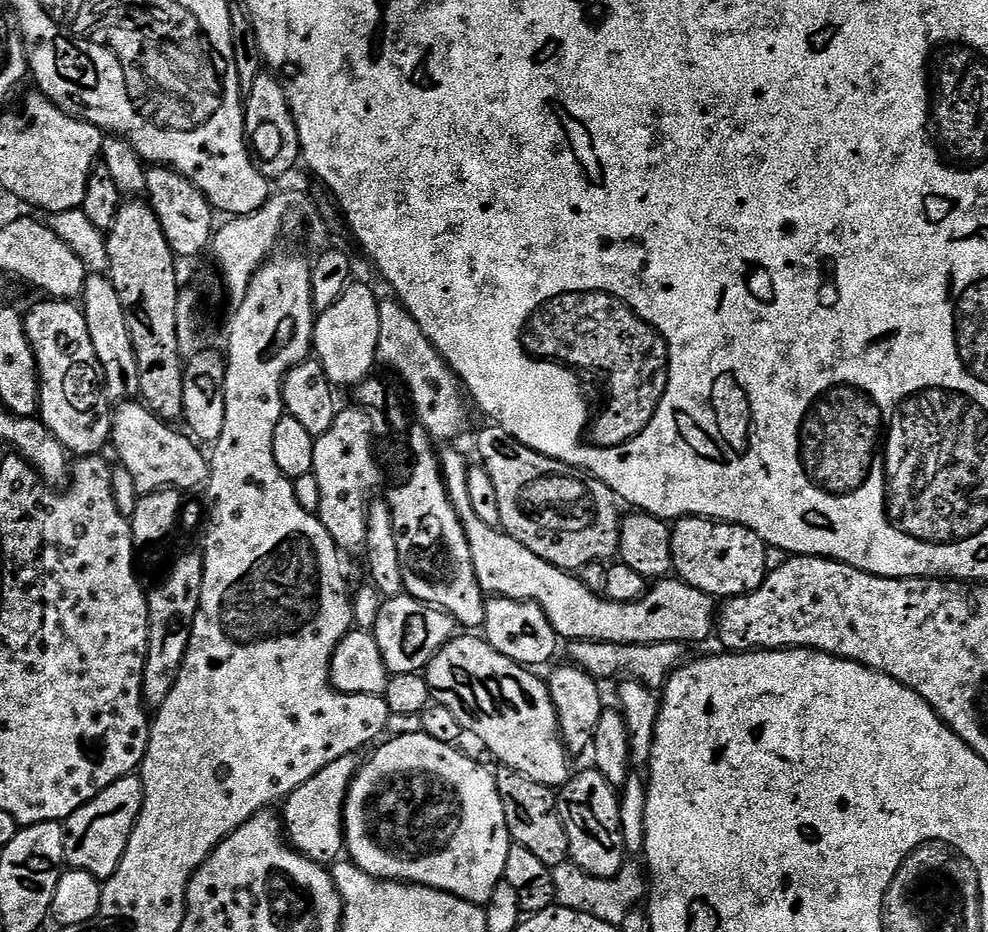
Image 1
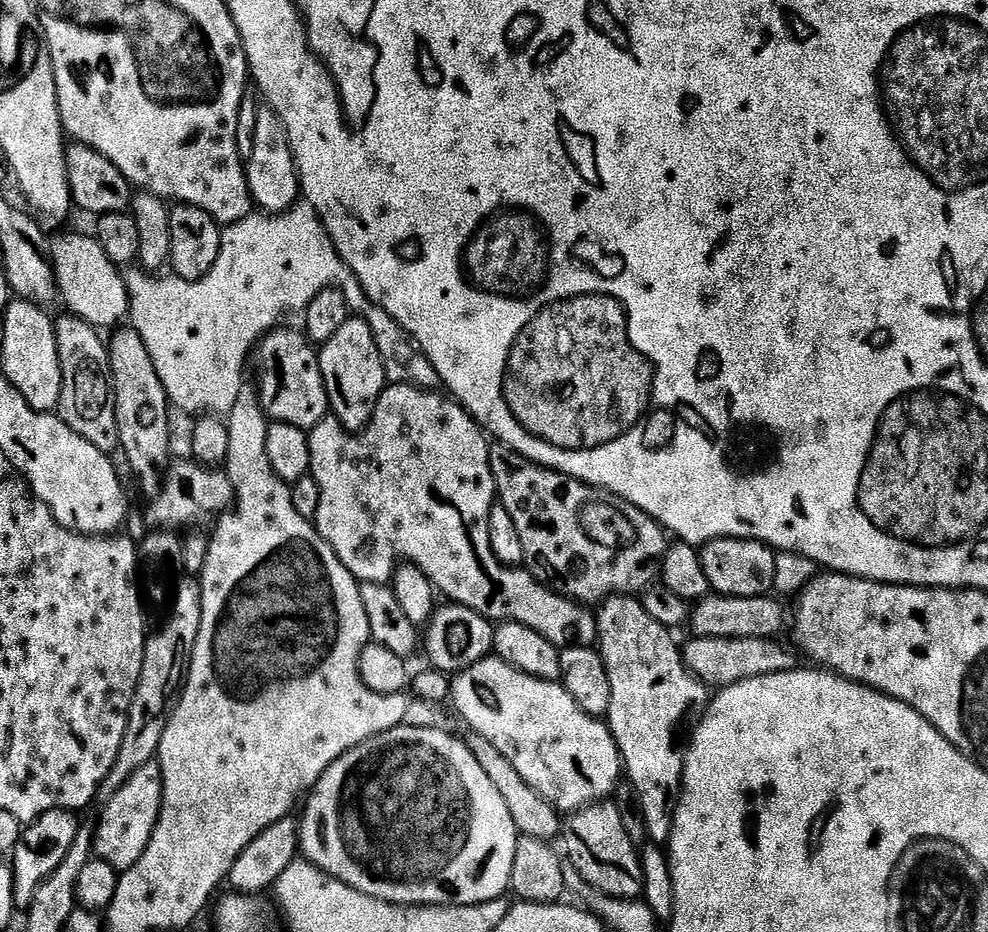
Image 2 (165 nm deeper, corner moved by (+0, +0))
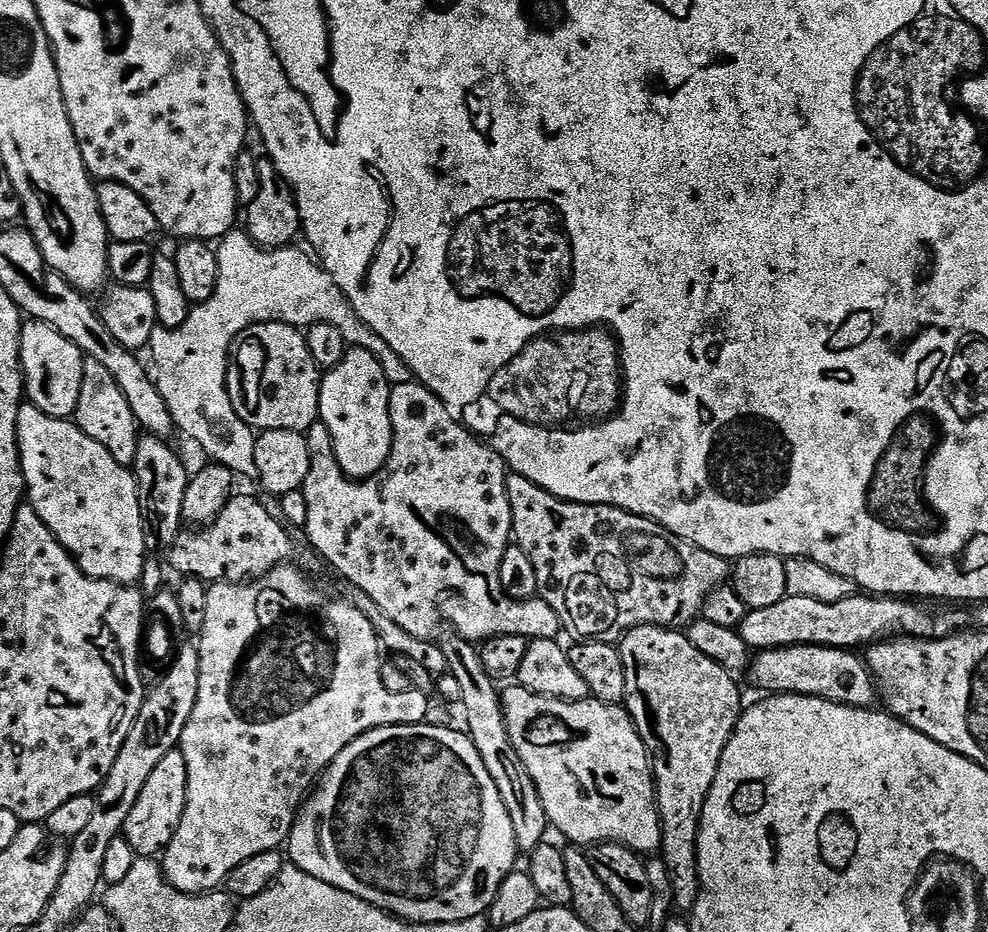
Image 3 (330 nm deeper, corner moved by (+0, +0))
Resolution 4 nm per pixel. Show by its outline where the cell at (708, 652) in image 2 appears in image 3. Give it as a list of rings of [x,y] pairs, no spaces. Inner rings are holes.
[[[803,644],[802,646],[786,646],[785,648],[765,648],[757,651],[751,657],[746,669],[746,677],[756,688],[761,688],[761,693],[775,694],[777,696],[809,696],[810,698],[822,698],[842,706],[851,708],[872,708],[878,700],[876,682],[872,679],[868,665],[860,660],[855,651],[847,648],[831,648],[830,646],[818,646],[817,644]]]

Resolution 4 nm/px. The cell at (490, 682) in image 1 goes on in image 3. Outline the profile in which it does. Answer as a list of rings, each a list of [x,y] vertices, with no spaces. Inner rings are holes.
[[[508,686],[502,692],[502,703],[506,730],[513,750],[517,752],[526,774],[534,780],[538,790],[538,798],[542,798],[542,810],[546,810],[546,818],[553,829],[576,846],[591,846],[594,844],[621,844],[637,854],[656,854],[660,850],[660,812],[656,809],[656,786],[652,779],[652,761],[642,738],[631,720],[627,709],[620,704],[604,704],[601,700],[559,700],[542,694],[534,694],[519,686]]]

